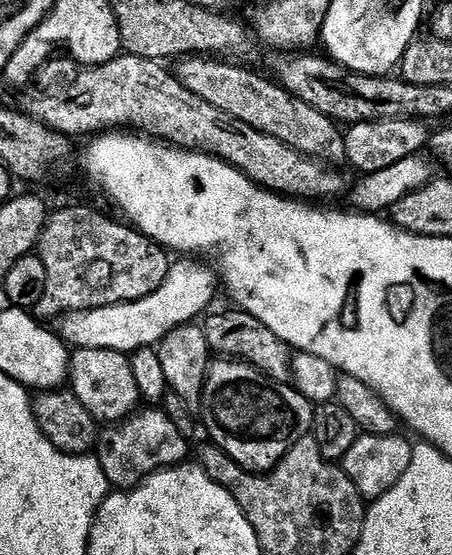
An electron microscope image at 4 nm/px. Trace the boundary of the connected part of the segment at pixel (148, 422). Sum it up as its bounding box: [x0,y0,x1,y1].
[98,410,190,490]

